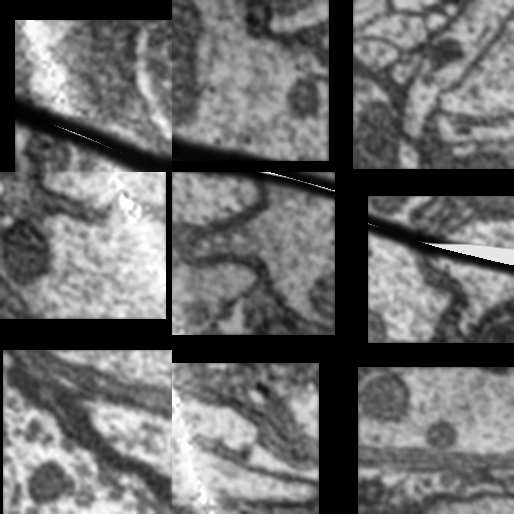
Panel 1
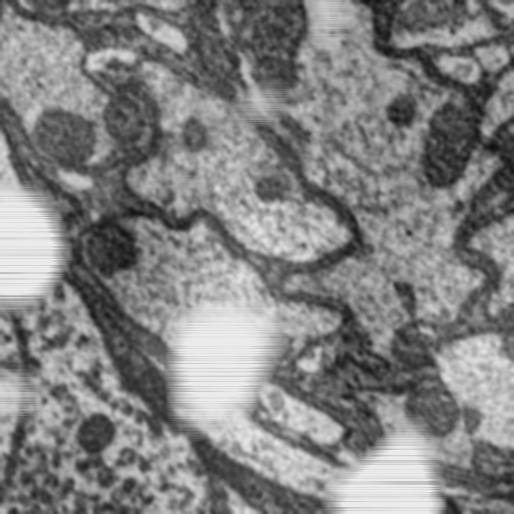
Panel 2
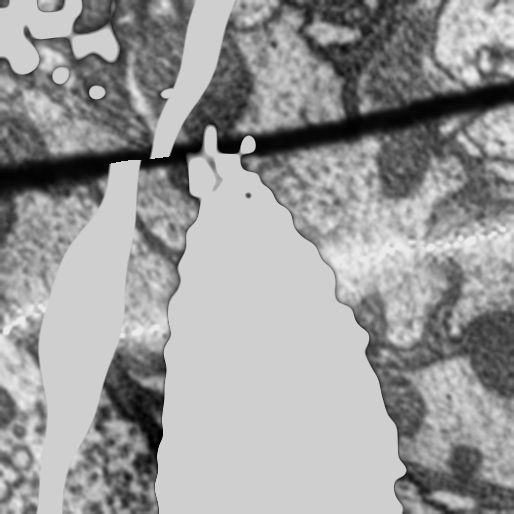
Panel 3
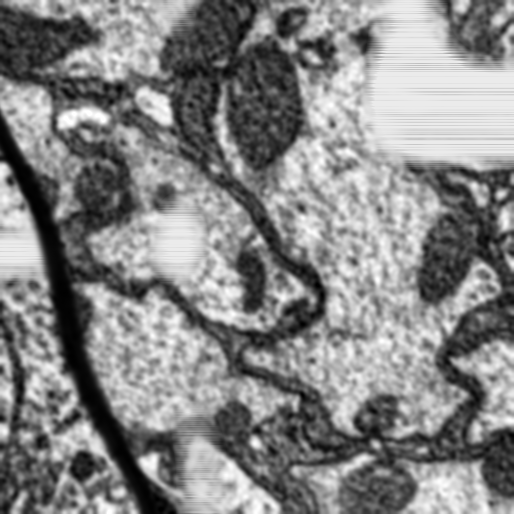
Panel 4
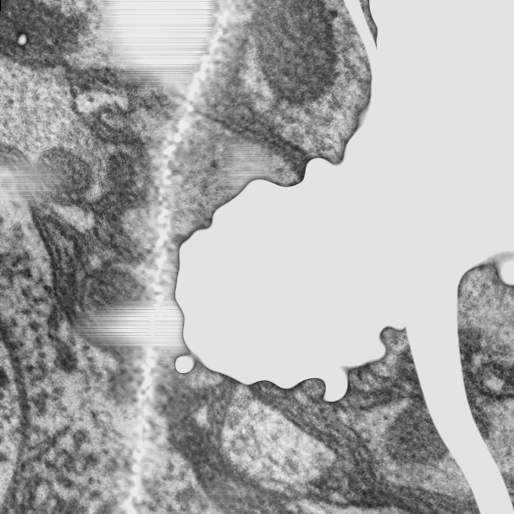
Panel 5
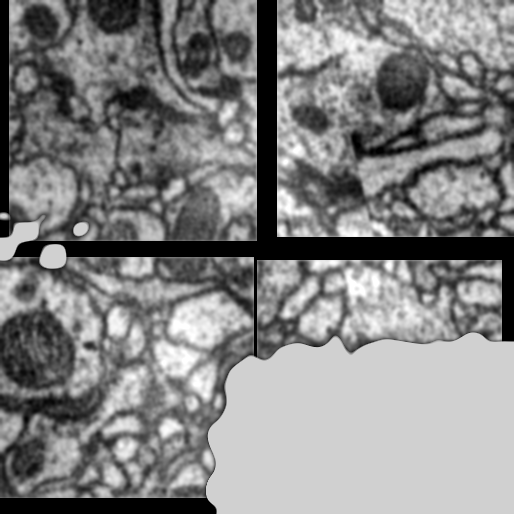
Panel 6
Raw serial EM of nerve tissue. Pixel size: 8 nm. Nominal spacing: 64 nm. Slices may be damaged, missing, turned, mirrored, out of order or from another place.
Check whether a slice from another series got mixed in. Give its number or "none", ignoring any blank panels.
6

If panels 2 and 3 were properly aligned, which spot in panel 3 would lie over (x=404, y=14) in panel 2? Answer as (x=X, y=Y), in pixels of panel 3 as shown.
(x=358, y=84)

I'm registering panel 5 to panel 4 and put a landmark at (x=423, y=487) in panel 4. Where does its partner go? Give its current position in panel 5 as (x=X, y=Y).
(x=496, y=425)

